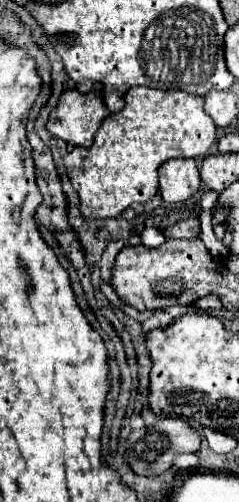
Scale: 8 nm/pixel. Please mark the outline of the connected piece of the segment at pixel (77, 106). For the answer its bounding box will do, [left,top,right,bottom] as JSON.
[46,89,110,147]

